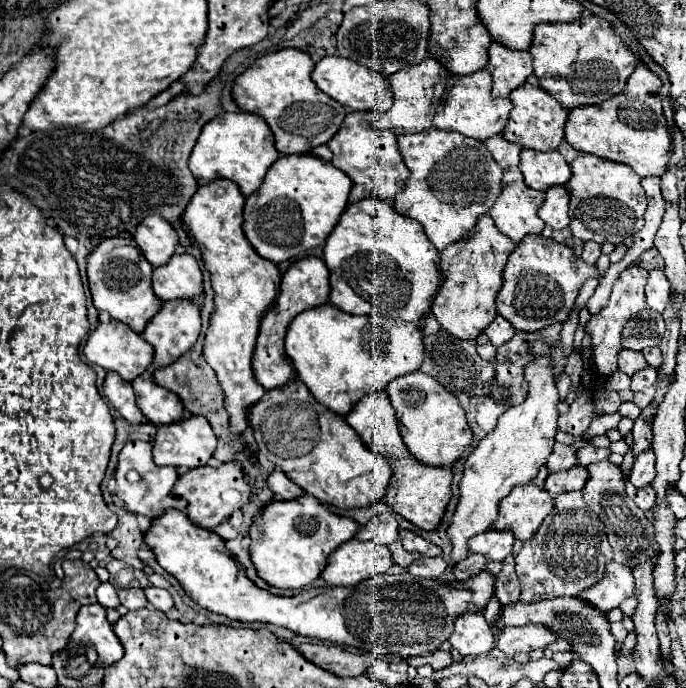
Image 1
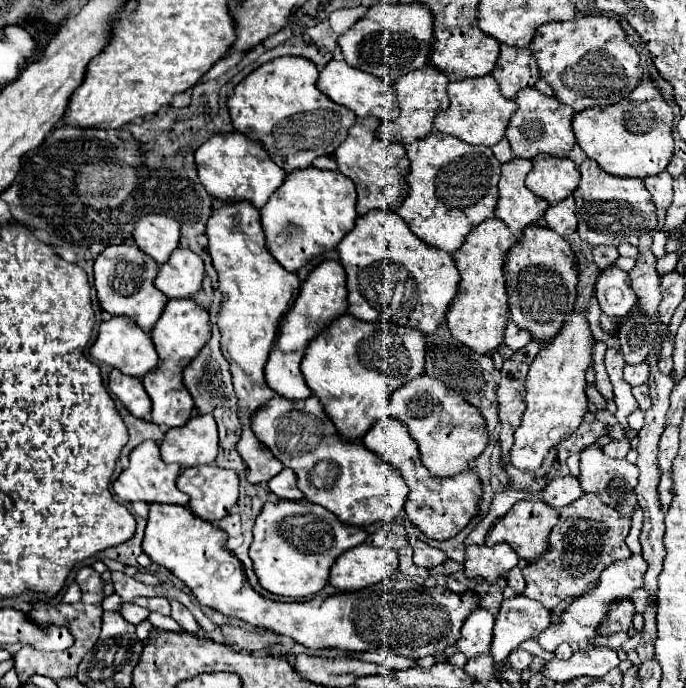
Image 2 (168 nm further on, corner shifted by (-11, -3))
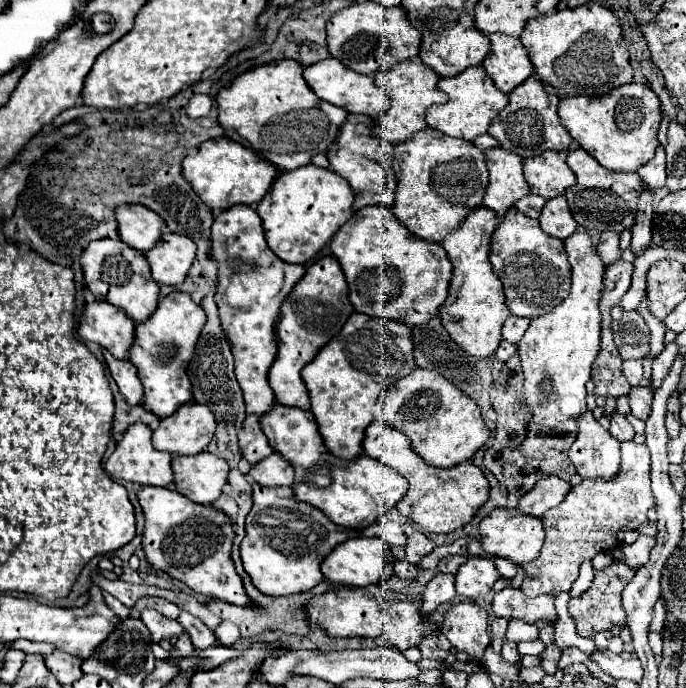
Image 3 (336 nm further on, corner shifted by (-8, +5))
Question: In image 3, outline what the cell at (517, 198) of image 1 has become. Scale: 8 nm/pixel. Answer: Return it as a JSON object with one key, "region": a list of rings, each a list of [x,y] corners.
{"region":[[[500,147],[488,149],[484,155],[488,167],[488,187],[482,203],[502,217],[514,201],[530,193],[522,175],[522,159]]]}

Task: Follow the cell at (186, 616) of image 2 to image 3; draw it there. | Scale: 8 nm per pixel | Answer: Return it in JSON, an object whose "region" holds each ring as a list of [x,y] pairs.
{"region":[[[180,613],[178,623],[190,633],[194,647],[198,647],[198,649],[208,649],[208,647],[212,647],[212,645],[218,645],[216,635],[214,635],[204,623],[200,623],[200,619],[192,617],[190,613]]]}

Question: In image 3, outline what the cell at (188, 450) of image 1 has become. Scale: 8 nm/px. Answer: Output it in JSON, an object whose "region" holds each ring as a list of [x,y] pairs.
{"region":[[[200,403],[182,405],[170,417],[160,419],[158,429],[152,433],[152,445],[172,455],[202,453],[212,441],[214,429],[216,421],[208,407]]]}

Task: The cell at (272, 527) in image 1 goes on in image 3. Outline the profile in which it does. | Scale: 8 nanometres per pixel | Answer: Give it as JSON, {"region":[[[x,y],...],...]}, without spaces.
{"region":[[[258,483],[252,485],[252,511],[246,517],[246,537],[240,543],[240,557],[244,563],[244,571],[250,575],[254,587],[270,597],[284,597],[294,593],[304,593],[316,587],[322,581],[320,563],[324,557],[348,537],[356,537],[358,531],[336,527],[322,511],[310,507],[308,503],[300,503],[294,499],[290,487],[260,487]]]}

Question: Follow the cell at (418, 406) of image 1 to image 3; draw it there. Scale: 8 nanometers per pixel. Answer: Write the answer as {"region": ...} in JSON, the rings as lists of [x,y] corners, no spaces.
{"region":[[[414,369],[408,377],[396,381],[396,385],[382,395],[382,401],[382,421],[402,431],[410,439],[412,449],[432,467],[448,469],[472,459],[490,437],[490,429],[482,419],[478,403],[460,393],[460,389],[436,371]]]}

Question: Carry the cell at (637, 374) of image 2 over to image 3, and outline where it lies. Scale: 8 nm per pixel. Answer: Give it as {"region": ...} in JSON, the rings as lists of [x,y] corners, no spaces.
{"region":[[[624,361],[622,363],[622,373],[628,379],[632,387],[636,387],[642,379],[642,361]]]}

